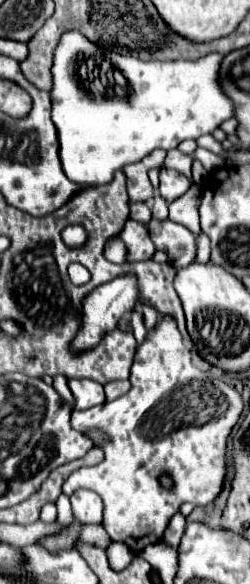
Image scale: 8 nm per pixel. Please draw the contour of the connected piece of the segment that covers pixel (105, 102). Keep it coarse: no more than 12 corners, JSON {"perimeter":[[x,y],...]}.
{"perimeter":[[78,31],[54,51],[64,173],[90,187],[154,149],[234,117],[224,55],[162,63],[116,53],[128,95],[76,75],[102,51]]}

